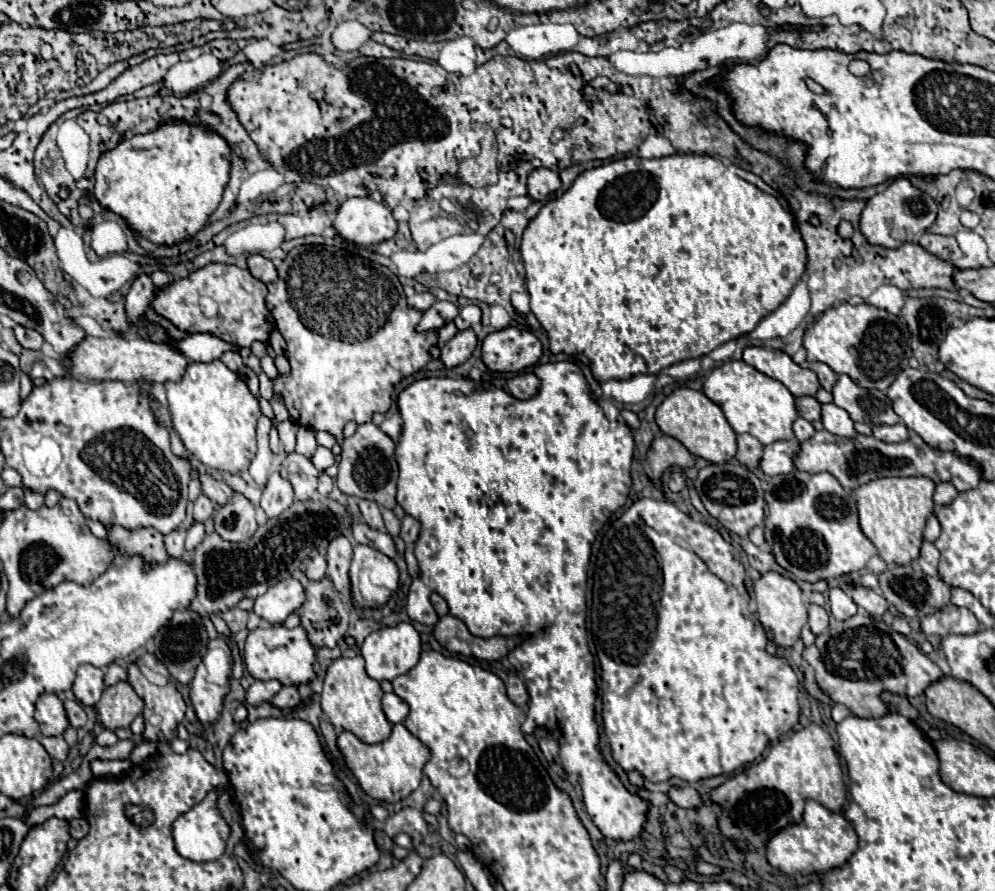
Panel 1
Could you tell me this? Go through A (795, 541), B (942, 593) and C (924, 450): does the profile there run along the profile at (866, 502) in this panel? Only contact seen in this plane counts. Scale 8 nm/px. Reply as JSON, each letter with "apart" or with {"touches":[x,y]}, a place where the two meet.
{"A":{"touches":[859,524]},"B":{"touches":[904,564]},"C":{"touches":[897,476]}}

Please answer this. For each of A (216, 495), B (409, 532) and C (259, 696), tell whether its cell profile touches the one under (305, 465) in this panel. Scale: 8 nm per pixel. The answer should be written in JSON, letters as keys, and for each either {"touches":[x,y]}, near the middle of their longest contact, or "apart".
{"A":"apart","B":"apart","C":"apart"}

